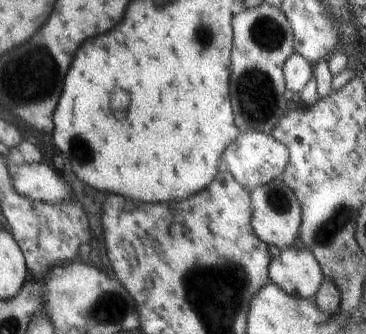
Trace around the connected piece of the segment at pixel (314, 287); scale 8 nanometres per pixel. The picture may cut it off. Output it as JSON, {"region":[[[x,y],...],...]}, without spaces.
{"region":[[[301,244],[282,249],[279,256],[271,258],[269,280],[288,296],[312,301],[324,279],[316,258]]]}

